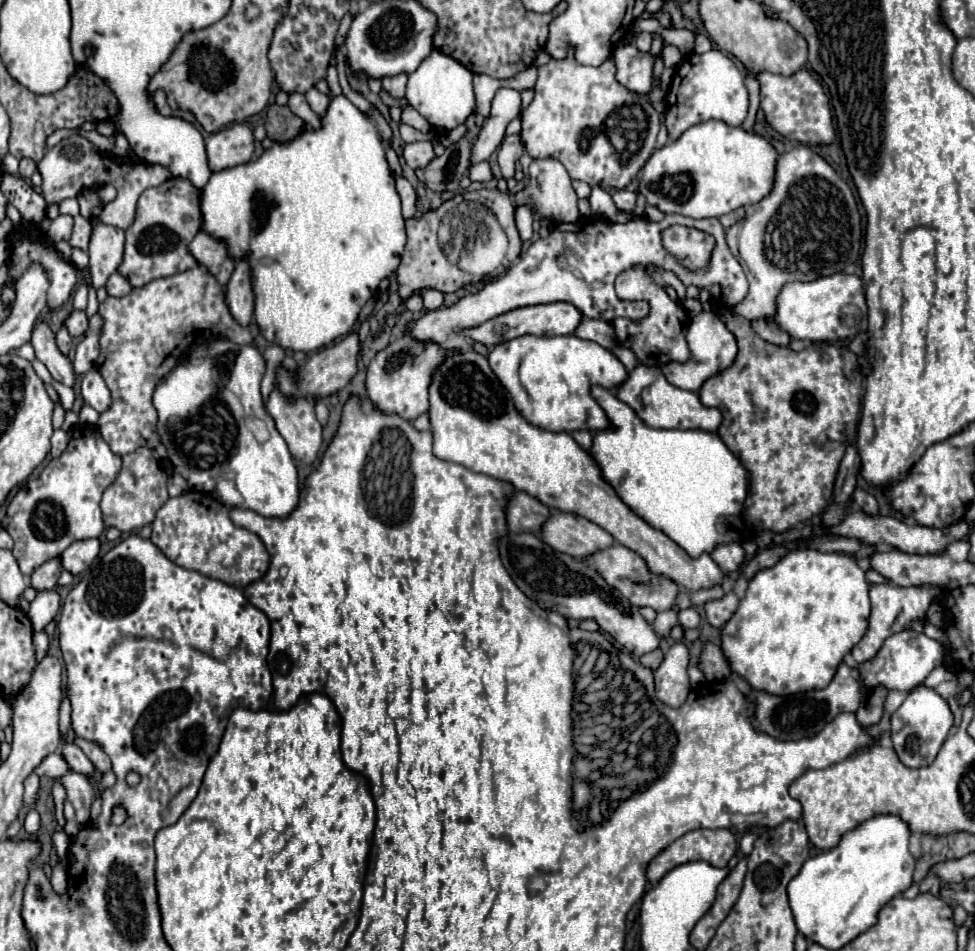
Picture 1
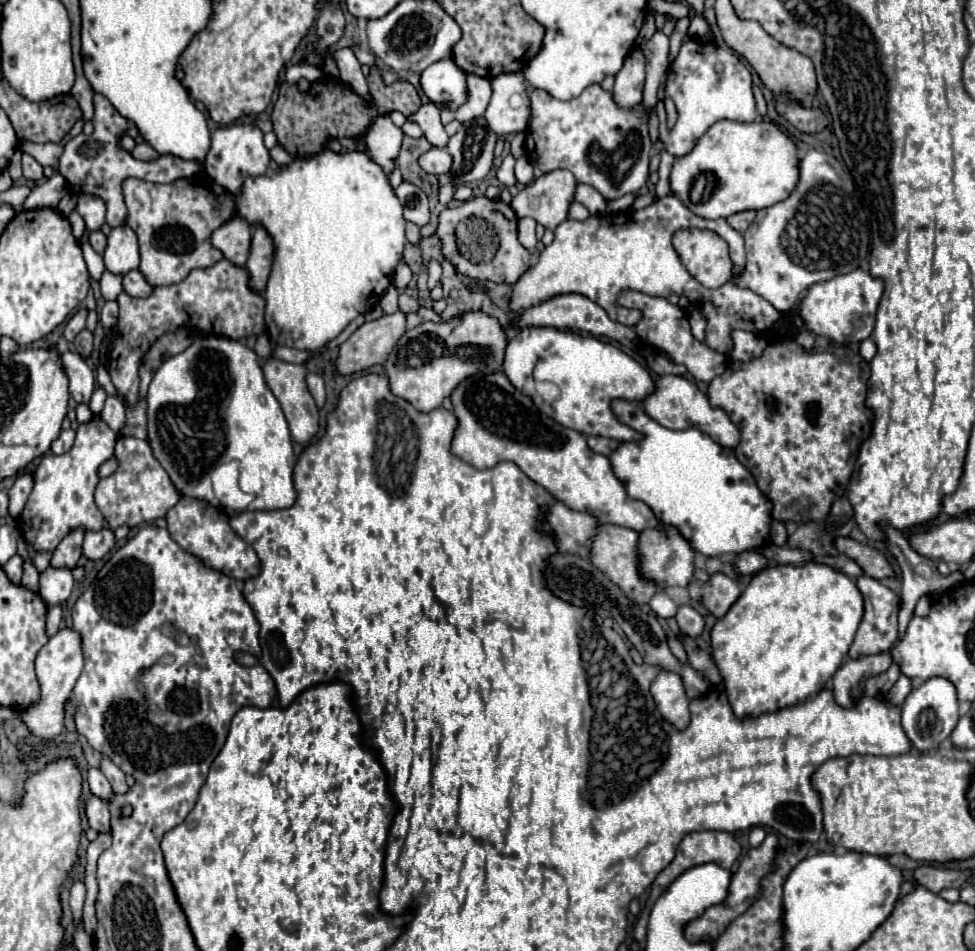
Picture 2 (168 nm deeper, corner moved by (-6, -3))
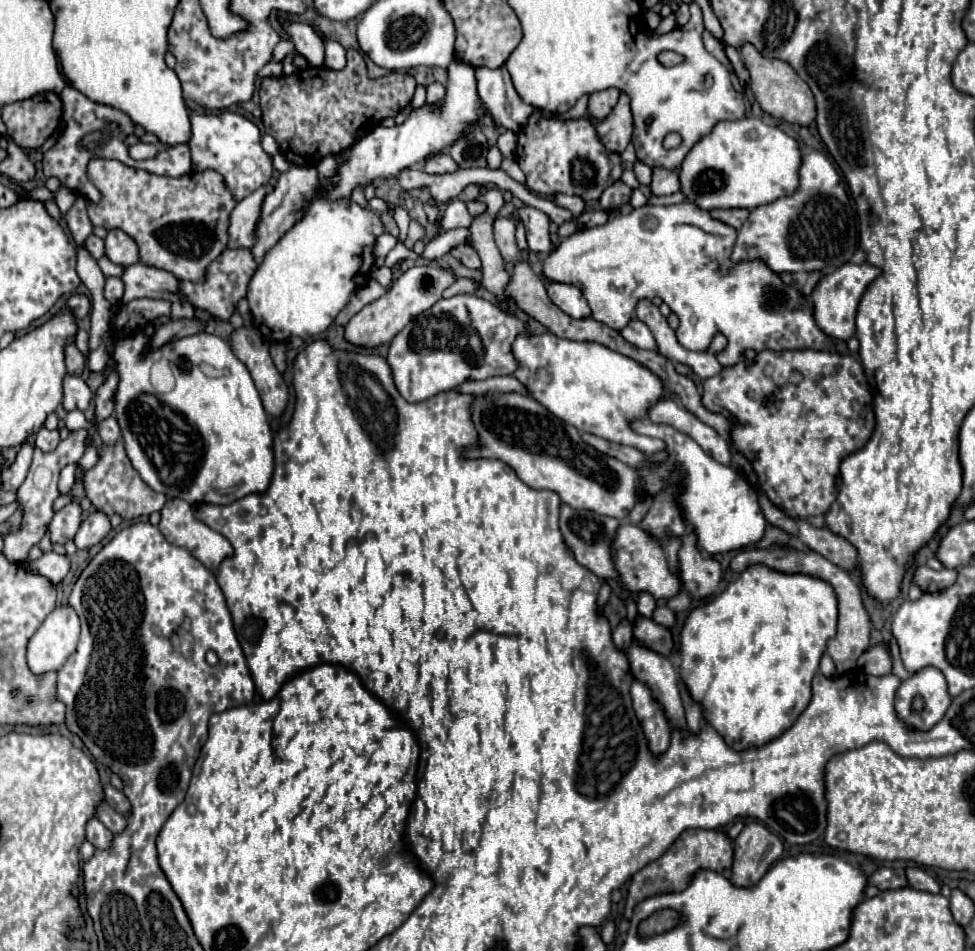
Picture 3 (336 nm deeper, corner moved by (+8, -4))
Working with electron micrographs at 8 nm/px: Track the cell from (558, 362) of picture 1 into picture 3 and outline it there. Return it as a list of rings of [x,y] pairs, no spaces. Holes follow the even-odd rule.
[[[550,332],[518,334],[518,340],[512,344],[512,354],[518,364],[512,376],[522,382],[528,394],[536,398],[548,412],[572,424],[580,434],[588,432],[616,444],[632,446],[648,456],[664,450],[662,440],[636,434],[630,428],[630,420],[642,418],[648,406],[664,396],[660,378],[652,376],[652,372],[648,372],[648,368],[642,364],[602,344],[574,342],[558,338]]]

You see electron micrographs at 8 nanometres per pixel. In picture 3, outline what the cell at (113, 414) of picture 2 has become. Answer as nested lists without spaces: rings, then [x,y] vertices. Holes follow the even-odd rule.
[[[104,418],[102,422],[98,422],[96,428],[104,444],[114,444],[120,438],[120,428],[118,428],[116,418]]]

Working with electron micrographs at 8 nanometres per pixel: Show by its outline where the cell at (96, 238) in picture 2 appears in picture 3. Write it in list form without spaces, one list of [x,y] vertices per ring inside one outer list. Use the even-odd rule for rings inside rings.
[[[90,234],[90,236],[86,238],[84,248],[86,248],[94,258],[104,256],[104,240],[102,240],[102,238],[98,238],[98,236],[94,236],[94,234]]]

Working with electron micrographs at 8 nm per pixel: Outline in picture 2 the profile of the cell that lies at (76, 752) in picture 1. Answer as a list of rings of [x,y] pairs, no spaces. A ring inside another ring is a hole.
[[[92,767],[92,769],[88,771],[88,783],[90,783],[90,791],[92,791],[96,797],[100,797],[104,803],[110,803],[110,801],[112,801],[114,791],[112,791],[108,779],[102,775],[100,769],[94,769],[94,767]]]

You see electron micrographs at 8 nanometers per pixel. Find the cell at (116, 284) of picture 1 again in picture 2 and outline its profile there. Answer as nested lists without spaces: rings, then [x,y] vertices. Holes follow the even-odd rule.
[[[134,269],[124,275],[124,291],[132,297],[146,297],[154,291],[154,287],[144,279],[144,275],[138,269]]]

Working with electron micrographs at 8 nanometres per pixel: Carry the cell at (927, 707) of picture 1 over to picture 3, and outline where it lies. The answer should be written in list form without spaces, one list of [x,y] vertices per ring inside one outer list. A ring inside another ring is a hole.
[[[922,668],[900,684],[896,692],[896,714],[910,728],[926,732],[946,714],[952,698],[938,668]]]

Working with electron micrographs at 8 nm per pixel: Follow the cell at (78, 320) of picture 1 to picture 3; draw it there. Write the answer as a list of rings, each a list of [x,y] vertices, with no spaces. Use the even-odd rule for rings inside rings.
[[[66,344],[64,348],[64,354],[66,354],[66,368],[68,368],[68,374],[76,374],[80,376],[86,368],[86,358],[84,354],[76,348],[76,344]]]

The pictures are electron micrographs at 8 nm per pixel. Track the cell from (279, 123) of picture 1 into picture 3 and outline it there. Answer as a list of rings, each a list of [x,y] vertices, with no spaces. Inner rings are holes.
[[[348,50],[348,64],[344,70],[336,72],[330,68],[314,70],[312,66],[280,78],[264,78],[260,84],[260,108],[264,132],[274,136],[282,156],[296,166],[316,166],[328,154],[340,154],[350,148],[354,142],[362,140],[372,128],[376,128],[384,118],[396,116],[404,106],[410,104],[414,96],[414,78],[410,74],[388,74],[376,80],[368,78],[366,62],[356,50]]]

